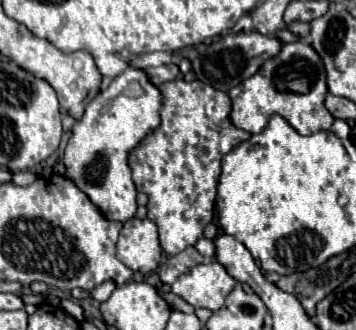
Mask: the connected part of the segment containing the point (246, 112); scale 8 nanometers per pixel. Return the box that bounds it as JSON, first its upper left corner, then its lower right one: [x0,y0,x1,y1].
[228,41,334,135]

